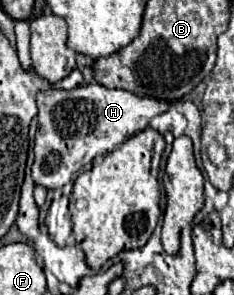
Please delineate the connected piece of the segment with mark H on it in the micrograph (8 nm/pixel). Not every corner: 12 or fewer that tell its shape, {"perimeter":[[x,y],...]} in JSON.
{"perimeter":[[38,91],[32,179],[64,187],[170,101]]}

